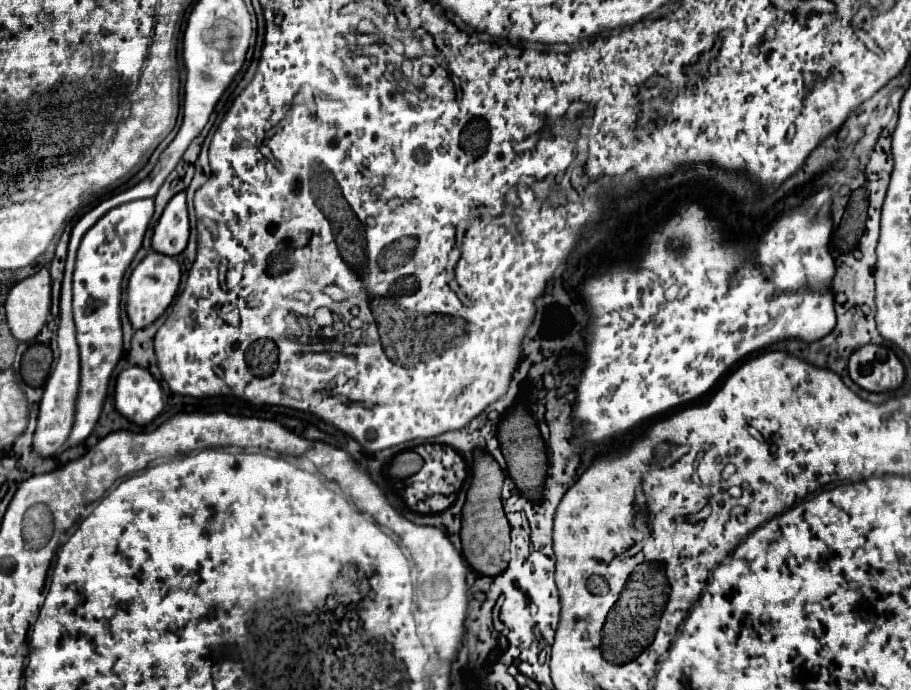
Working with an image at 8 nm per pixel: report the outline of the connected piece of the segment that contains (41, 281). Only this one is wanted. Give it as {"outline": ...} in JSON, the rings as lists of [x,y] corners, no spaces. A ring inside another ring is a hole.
{"outline":[[[47,268],[11,286],[5,300],[7,326],[15,340],[31,342],[47,322],[51,308],[51,276]]]}

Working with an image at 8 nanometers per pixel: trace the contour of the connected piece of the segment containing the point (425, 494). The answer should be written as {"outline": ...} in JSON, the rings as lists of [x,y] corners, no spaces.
{"outline":[[[423,444],[423,446],[417,446],[417,452],[425,460],[425,464],[417,474],[405,478],[405,488],[401,496],[411,510],[425,510],[429,514],[443,512],[453,504],[457,492],[461,490],[467,478],[467,462],[457,450],[445,444]]]}

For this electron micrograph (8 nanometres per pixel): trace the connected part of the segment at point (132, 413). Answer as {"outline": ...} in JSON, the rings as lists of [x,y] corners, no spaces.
{"outline":[[[129,366],[117,376],[115,408],[139,426],[149,424],[163,410],[163,390],[147,368]]]}

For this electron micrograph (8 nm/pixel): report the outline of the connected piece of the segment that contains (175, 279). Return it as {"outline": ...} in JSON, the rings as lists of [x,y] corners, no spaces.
{"outline":[[[149,252],[137,268],[131,272],[129,286],[127,286],[127,316],[133,324],[133,328],[143,328],[155,322],[159,314],[165,312],[165,308],[173,302],[181,280],[181,268],[179,262],[173,256],[161,254],[161,252]]]}

